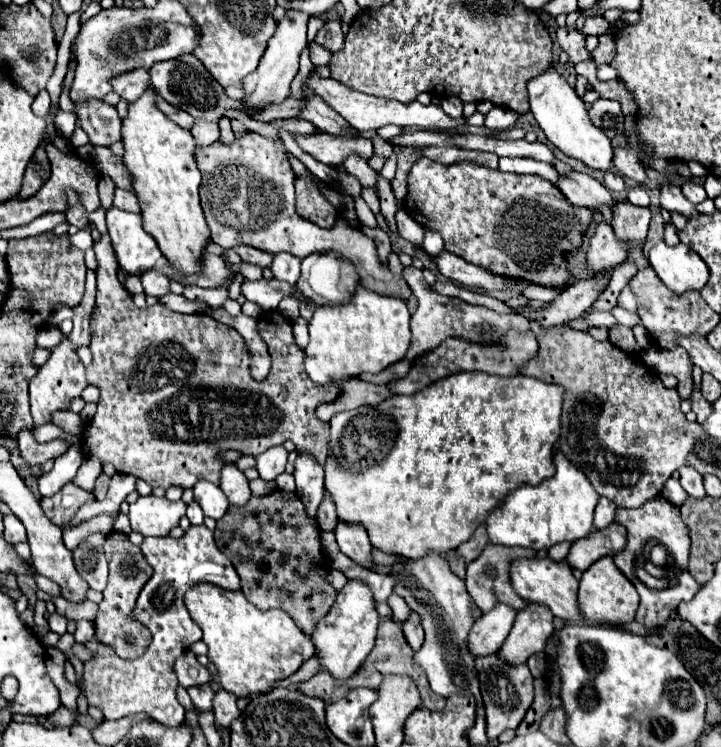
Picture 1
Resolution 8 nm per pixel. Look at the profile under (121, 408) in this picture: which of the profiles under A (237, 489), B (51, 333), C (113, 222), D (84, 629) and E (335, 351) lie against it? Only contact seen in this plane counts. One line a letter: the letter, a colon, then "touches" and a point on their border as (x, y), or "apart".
A: touches (219, 474)
B: apart
C: touches (113, 250)
D: apart
E: touches (308, 375)

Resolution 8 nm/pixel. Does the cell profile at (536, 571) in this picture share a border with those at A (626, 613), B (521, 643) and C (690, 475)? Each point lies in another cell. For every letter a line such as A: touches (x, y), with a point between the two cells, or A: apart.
A: touches (577, 603)
B: touches (544, 606)
C: apart

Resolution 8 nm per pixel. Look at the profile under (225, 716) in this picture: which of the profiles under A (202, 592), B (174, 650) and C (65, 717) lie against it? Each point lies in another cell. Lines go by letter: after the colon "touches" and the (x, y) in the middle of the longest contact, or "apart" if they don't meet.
A: touches (230, 692)
B: apart
C: apart

